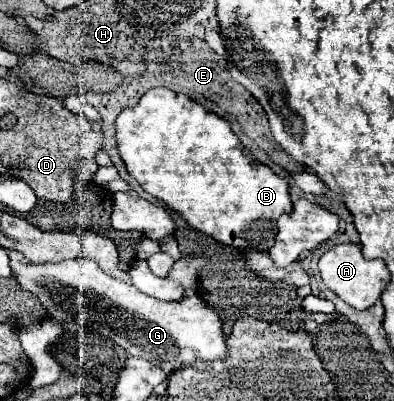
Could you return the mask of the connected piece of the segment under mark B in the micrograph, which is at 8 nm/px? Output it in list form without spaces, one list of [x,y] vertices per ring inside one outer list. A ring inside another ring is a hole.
[[[169,88],[149,90],[133,108],[127,108],[117,116],[115,140],[127,172],[139,182],[139,186],[153,198],[165,202],[171,210],[179,212],[191,228],[213,236],[219,244],[239,250],[267,252],[275,242],[277,218],[293,210],[287,180],[257,162],[251,154],[245,154],[243,144],[233,134],[229,122],[209,112],[187,94]]]

